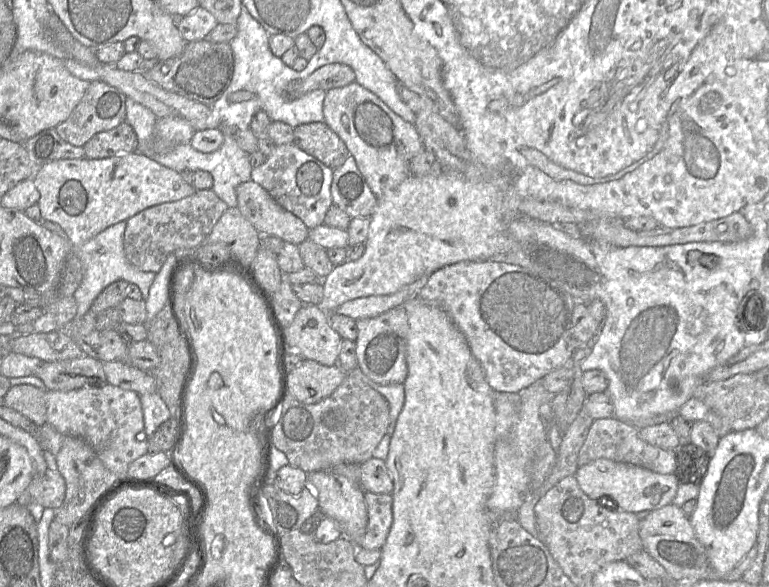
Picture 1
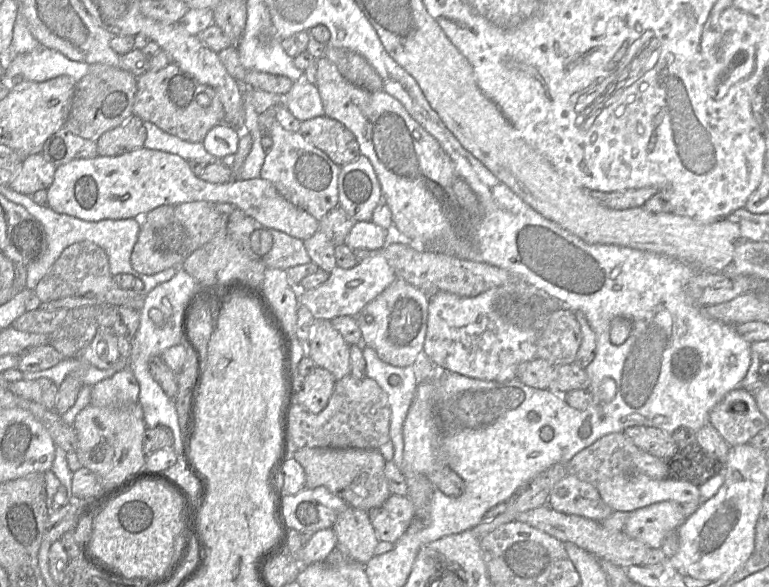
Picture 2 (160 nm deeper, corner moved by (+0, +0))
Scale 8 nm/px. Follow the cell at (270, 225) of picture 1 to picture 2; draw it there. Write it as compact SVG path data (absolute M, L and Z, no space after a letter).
M144 147L118 156L97 156L91 159L73 160L61 165L57 167L54 180L47 189L47 206L53 211L91 222L135 218L138 215L147 215L163 205L176 206L196 201L233 204L262 225L303 241L320 230L319 221L315 217L284 198L268 180L258 177L248 180L233 179L223 184L209 183L196 176L188 161L182 157Z

